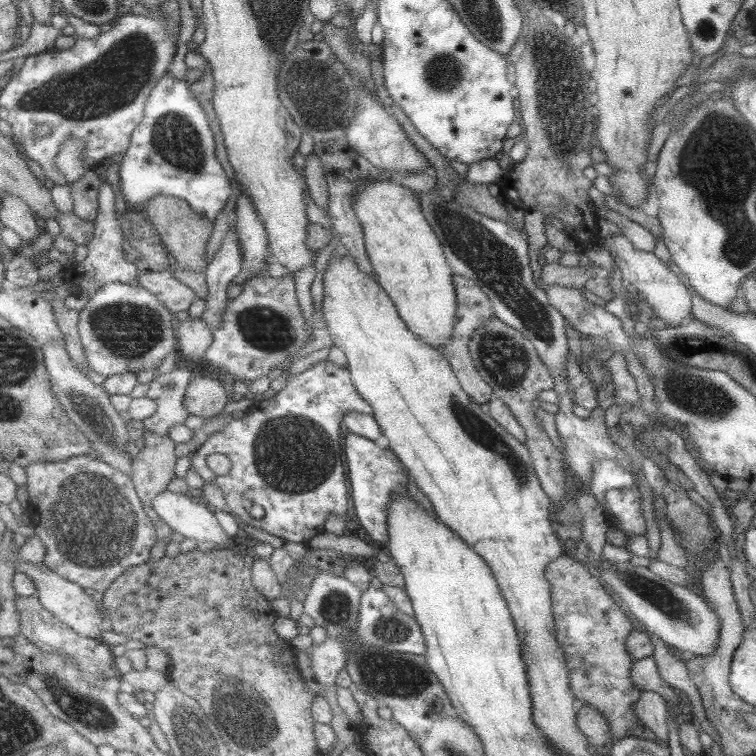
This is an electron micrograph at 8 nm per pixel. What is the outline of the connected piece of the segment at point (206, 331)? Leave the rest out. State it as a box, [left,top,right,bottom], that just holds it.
[177,317,214,362]

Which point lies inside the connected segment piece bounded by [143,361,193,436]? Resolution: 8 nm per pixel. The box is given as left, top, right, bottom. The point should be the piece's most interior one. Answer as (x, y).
(169, 390)

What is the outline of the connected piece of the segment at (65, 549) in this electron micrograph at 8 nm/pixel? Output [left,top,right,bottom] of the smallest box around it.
[26,455,158,593]

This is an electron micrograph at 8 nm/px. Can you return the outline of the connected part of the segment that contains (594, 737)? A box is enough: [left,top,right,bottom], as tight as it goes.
[575,704,611,746]

